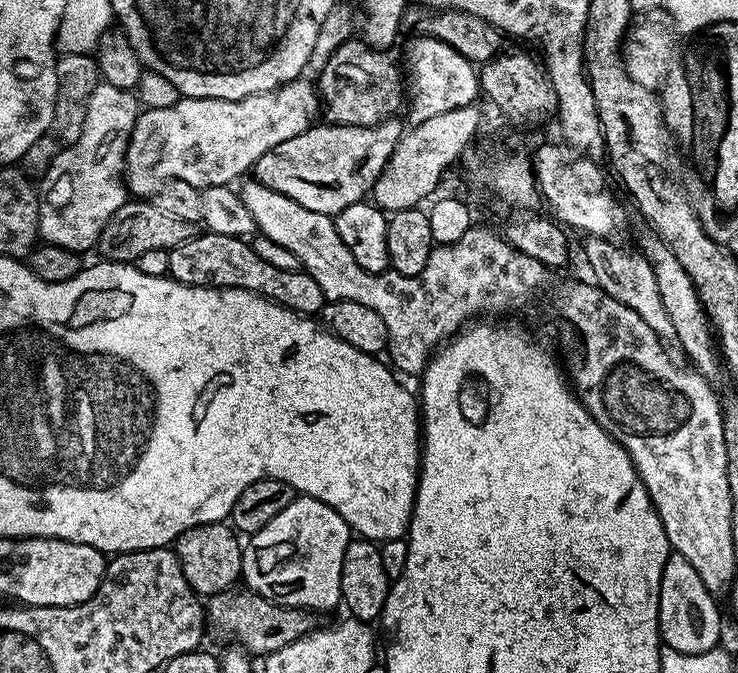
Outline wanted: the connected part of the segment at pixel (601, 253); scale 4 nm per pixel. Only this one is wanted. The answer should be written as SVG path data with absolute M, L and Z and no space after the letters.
M588 238L583 241L584 256L588 259L588 264L592 267L594 283L606 294L610 294L612 300L622 302L622 306L628 306L630 310L634 310L634 314L638 314L638 318L642 318L642 322L646 322L646 326L650 326L650 330L654 330L654 334L658 334L658 338L665 342L675 341L674 325L670 322L666 309L662 306L661 295L658 294L658 285L650 262L642 257L631 256L624 248L619 248L613 241L608 238Z

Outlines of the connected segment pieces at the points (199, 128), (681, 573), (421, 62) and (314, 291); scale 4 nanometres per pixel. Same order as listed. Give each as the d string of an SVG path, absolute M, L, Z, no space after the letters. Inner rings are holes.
M301 78L292 80L272 92L254 94L241 100L181 98L174 106L148 108L141 111L128 143L126 161L128 191L136 198L152 198L172 180L181 180L198 190L223 184L231 185L241 179L239 176L243 172L251 173L255 169L258 158L262 158L266 150L274 150L278 142L286 142L286 138L294 138L294 134L305 132L317 119L315 116L319 108L321 111L321 93L320 96L316 93L315 86L308 81L308 78Z
M669 555L662 570L658 618L660 619L660 638L667 647L682 654L702 654L717 647L720 641L720 608L717 597L706 590L706 582L698 578L698 570L686 562L686 558Z
M431 36L419 37L412 52L414 56L413 74L410 74L408 111L411 125L427 124L430 119L444 116L449 110L471 107L478 94L478 72L458 49Z
M204 230L191 236L186 242L168 249L168 257L168 275L183 284L199 288L249 288L267 300L281 304L283 308L305 314L319 313L326 303L322 286L318 286L318 282L314 282L308 272L278 270L278 266L270 266L270 262L254 254L247 239L238 236L214 234Z

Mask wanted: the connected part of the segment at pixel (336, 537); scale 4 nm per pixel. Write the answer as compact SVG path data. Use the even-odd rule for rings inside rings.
M297 495L275 518L270 518L262 530L251 533L243 545L242 580L251 591L272 600L284 608L307 608L309 612L323 614L331 608L340 608L342 601L342 557L354 533L348 523L330 506L309 496Z

